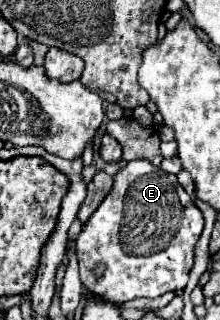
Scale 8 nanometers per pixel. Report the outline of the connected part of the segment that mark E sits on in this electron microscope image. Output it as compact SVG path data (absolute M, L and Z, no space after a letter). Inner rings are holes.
M134 159L116 173L110 195L76 237L82 285L86 291L114 303L136 297L154 299L168 291L182 291L194 265L194 247L202 227L202 213L176 175L154 167L148 159ZM98 263L106 265L102 279L92 275Z

